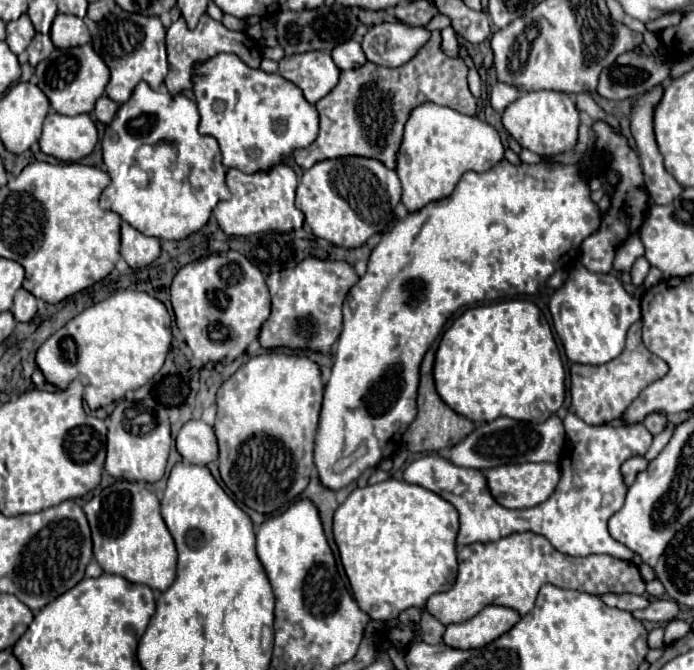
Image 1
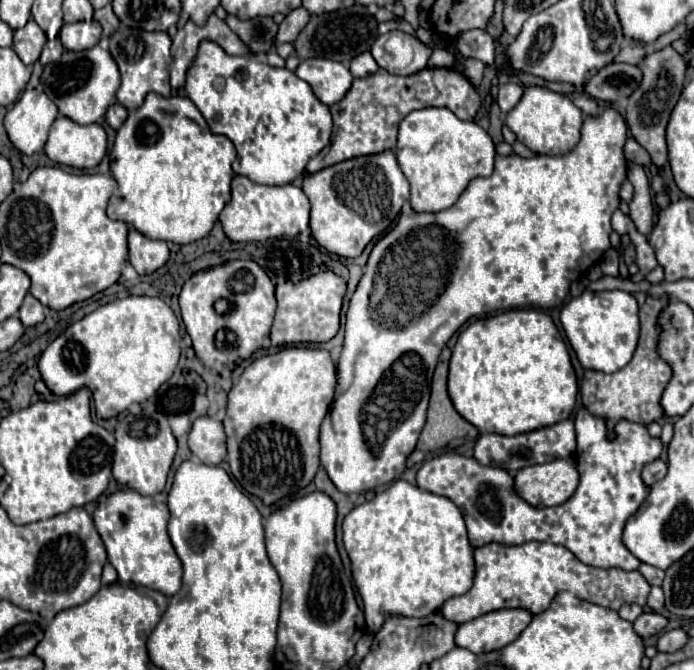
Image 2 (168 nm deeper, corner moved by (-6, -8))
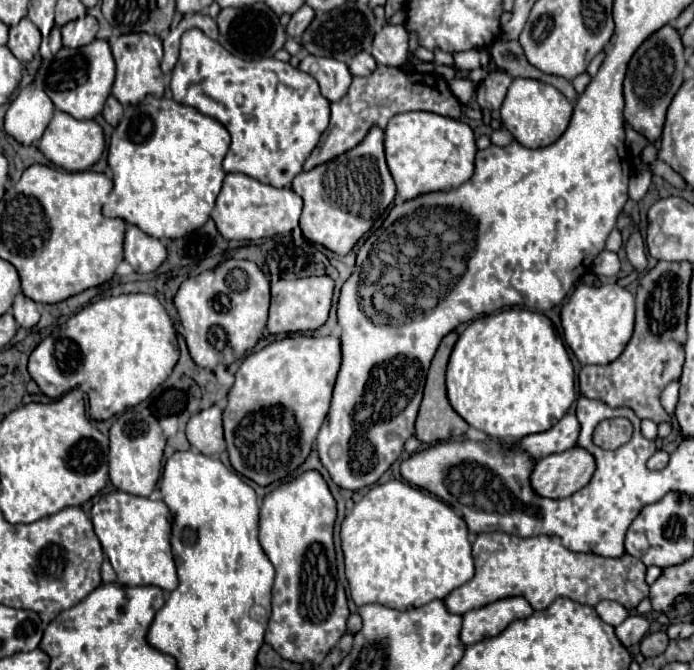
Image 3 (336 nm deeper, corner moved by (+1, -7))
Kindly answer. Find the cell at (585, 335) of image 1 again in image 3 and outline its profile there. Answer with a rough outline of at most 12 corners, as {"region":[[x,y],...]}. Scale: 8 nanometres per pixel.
{"region":[[579,281],[559,315],[581,365],[609,365],[633,335],[635,297]]}

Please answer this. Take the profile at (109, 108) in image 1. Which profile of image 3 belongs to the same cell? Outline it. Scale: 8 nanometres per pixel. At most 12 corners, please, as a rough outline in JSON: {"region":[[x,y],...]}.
{"region":[[109,97],[103,117],[111,127],[119,123],[123,105]]}

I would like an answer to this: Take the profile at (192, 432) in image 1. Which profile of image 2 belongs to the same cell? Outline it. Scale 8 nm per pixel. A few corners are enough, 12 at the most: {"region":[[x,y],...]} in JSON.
{"region":[[202,416],[188,446],[204,464],[226,458],[222,422]]}

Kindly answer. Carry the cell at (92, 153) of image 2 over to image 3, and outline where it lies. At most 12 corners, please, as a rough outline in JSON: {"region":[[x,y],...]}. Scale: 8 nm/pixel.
{"region":[[55,111],[39,151],[65,171],[85,171],[105,149],[95,121]]}

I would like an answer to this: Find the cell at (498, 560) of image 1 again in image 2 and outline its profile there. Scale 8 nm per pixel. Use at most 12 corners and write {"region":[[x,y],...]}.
{"region":[[552,542],[474,550],[474,586],[444,616],[540,614],[558,592],[646,606],[638,570],[594,568]]}

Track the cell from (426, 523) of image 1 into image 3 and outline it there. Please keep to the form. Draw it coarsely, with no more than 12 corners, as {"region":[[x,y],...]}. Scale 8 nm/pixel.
{"region":[[395,479],[341,523],[351,597],[405,611],[475,573],[465,521]]}

